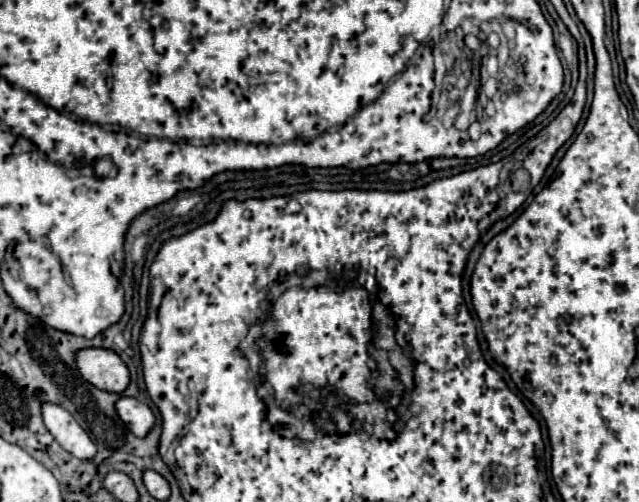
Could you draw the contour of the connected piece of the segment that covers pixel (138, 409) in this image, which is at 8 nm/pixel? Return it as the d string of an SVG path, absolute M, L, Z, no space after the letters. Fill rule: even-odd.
M121 397L117 401L117 415L137 437L145 437L155 423L153 411L133 397Z

